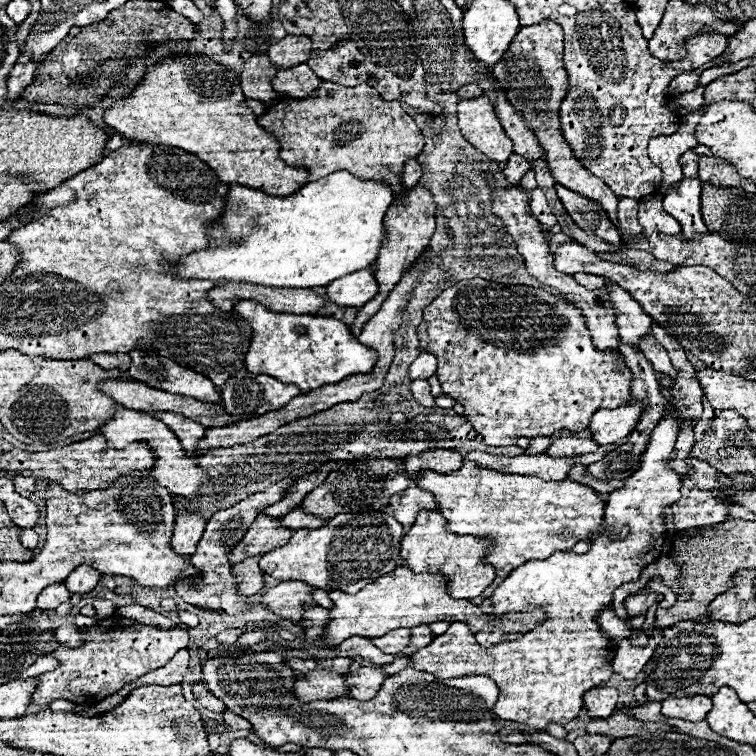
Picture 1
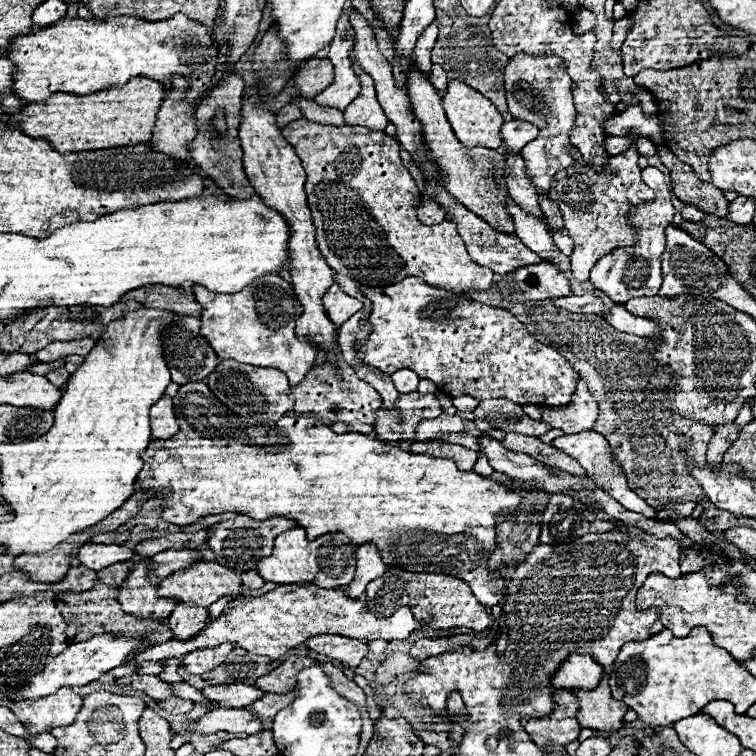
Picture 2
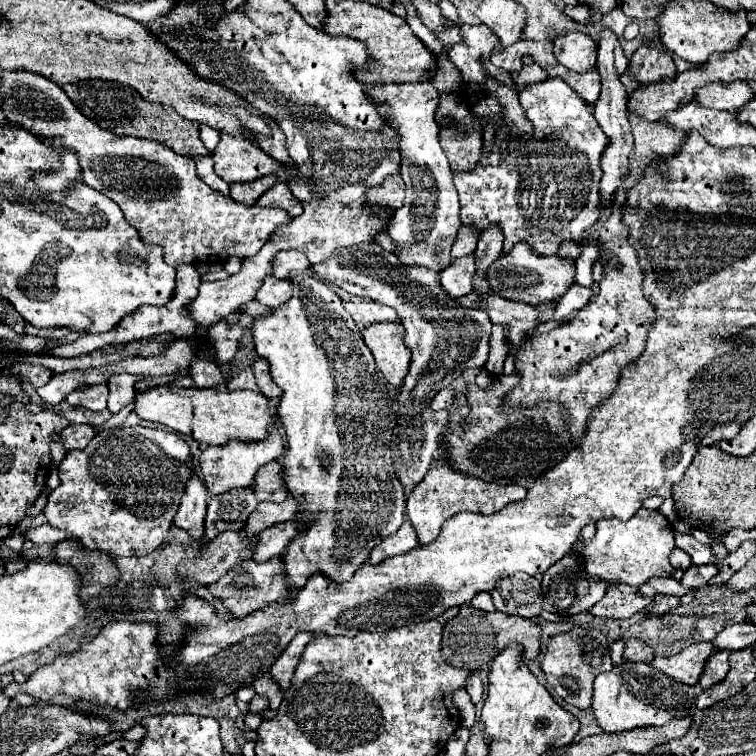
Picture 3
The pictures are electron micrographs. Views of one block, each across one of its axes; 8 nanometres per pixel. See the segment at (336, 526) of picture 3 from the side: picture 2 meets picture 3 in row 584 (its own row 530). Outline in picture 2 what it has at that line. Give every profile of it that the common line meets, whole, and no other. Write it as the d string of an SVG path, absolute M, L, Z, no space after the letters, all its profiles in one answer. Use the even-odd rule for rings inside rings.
M292 528L274 540L274 550L270 556L258 562L258 574L264 580L278 584L312 584L318 588L338 588L346 586L354 578L356 570L356 546L346 538L344 532L330 532L318 536L316 540L306 540L302 528Z

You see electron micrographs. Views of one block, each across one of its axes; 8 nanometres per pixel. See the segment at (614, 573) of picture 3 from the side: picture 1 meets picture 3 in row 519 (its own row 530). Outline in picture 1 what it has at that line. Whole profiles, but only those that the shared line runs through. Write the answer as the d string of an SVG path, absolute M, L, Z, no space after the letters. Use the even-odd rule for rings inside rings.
M670 402L664 412L666 414L658 420L650 434L638 470L624 478L624 486L610 492L606 502L606 532L614 534L618 526L628 524L630 534L624 540L612 540L610 536L598 538L586 554L558 552L546 560L530 560L512 570L494 590L494 614L542 606L548 618L546 626L530 630L518 640L482 648L466 624L454 622L444 634L436 636L428 646L410 658L412 668L430 672L438 678L458 678L470 674L492 678L500 688L500 698L494 708L496 718L524 722L534 730L544 730L550 722L564 726L578 716L578 710L582 708L582 694L612 676L612 666L604 660L608 656L606 650L612 650L614 646L608 642L608 636L602 634L594 618L600 610L606 610L612 604L612 592L618 586L638 580L640 572L658 560L666 540L666 526L662 520L664 506L674 504L680 498L682 476L670 470L674 442L680 432L680 418Z

